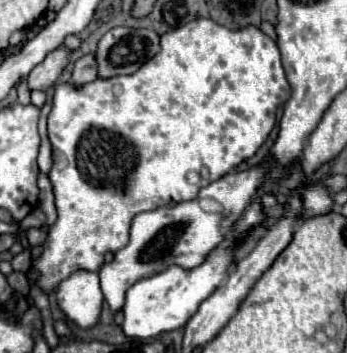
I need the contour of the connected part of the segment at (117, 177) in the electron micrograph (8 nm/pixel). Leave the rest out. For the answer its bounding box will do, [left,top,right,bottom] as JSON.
[33,18,291,292]

